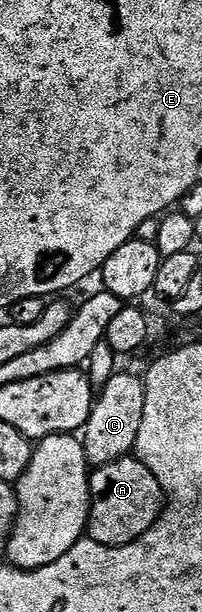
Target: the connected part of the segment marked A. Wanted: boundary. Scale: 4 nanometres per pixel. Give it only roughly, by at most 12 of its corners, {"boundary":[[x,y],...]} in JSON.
{"boundary":[[135,456],[91,471],[86,534],[101,548],[138,540],[164,489]]}

